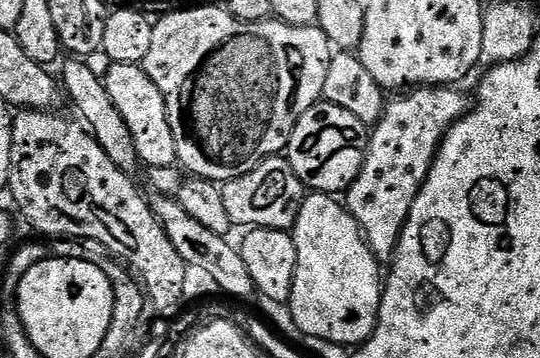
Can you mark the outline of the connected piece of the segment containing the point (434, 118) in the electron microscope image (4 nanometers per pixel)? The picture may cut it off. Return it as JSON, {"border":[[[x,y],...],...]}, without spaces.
{"border":[[[417,86],[406,91],[398,100],[390,99],[385,106],[378,124],[372,125],[369,137],[369,151],[365,154],[363,170],[359,178],[344,193],[343,203],[349,213],[359,222],[361,232],[365,235],[370,250],[377,256],[378,261],[389,262],[397,250],[397,243],[401,241],[401,231],[405,228],[407,218],[415,202],[427,174],[431,170],[434,158],[449,127],[461,119],[467,111],[465,96],[457,86]]]}

